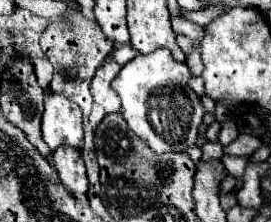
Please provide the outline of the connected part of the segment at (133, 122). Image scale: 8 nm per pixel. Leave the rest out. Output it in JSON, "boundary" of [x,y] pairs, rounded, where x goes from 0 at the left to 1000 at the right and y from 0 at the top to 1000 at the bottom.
{"boundary":[[[576,225],[561,243],[509,243],[450,297],[435,342],[413,360],[413,396],[450,450],[450,514],[480,586],[546,640],[576,694],[605,685],[686,685],[723,649],[731,568],[745,559],[753,477],[723,414],[694,396],[701,306],[686,279],[649,279],[627,225]]]}

